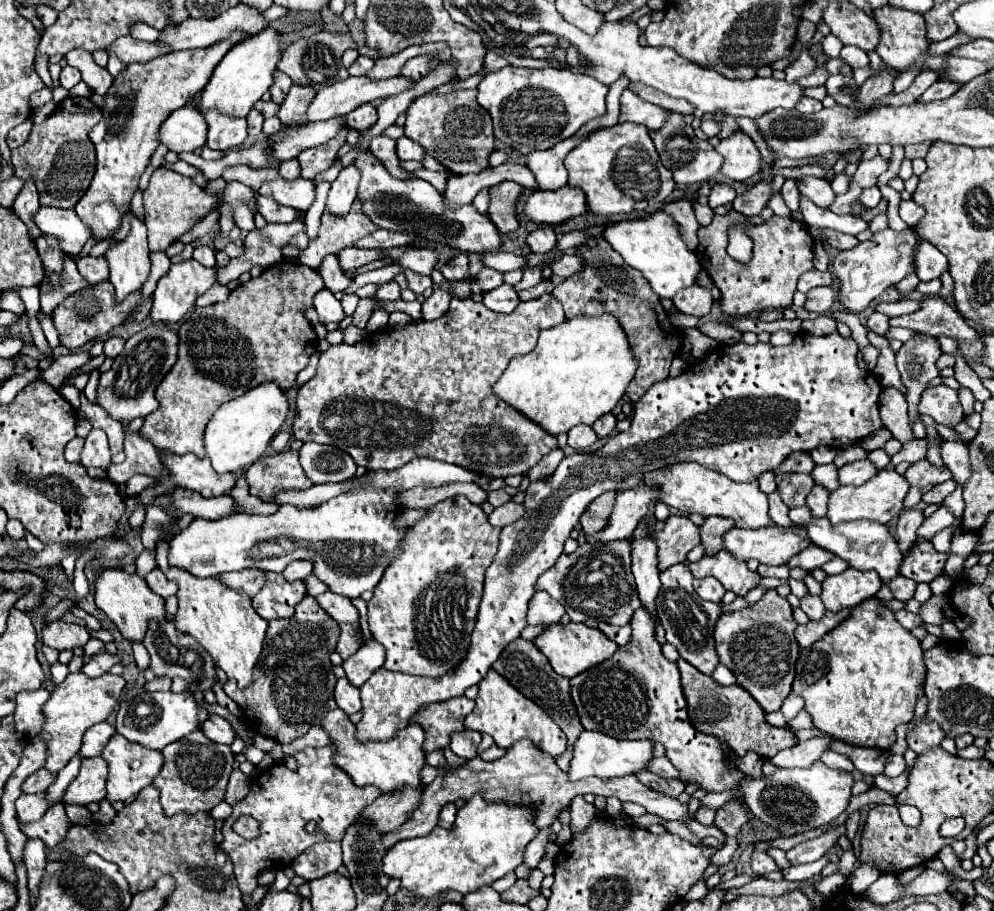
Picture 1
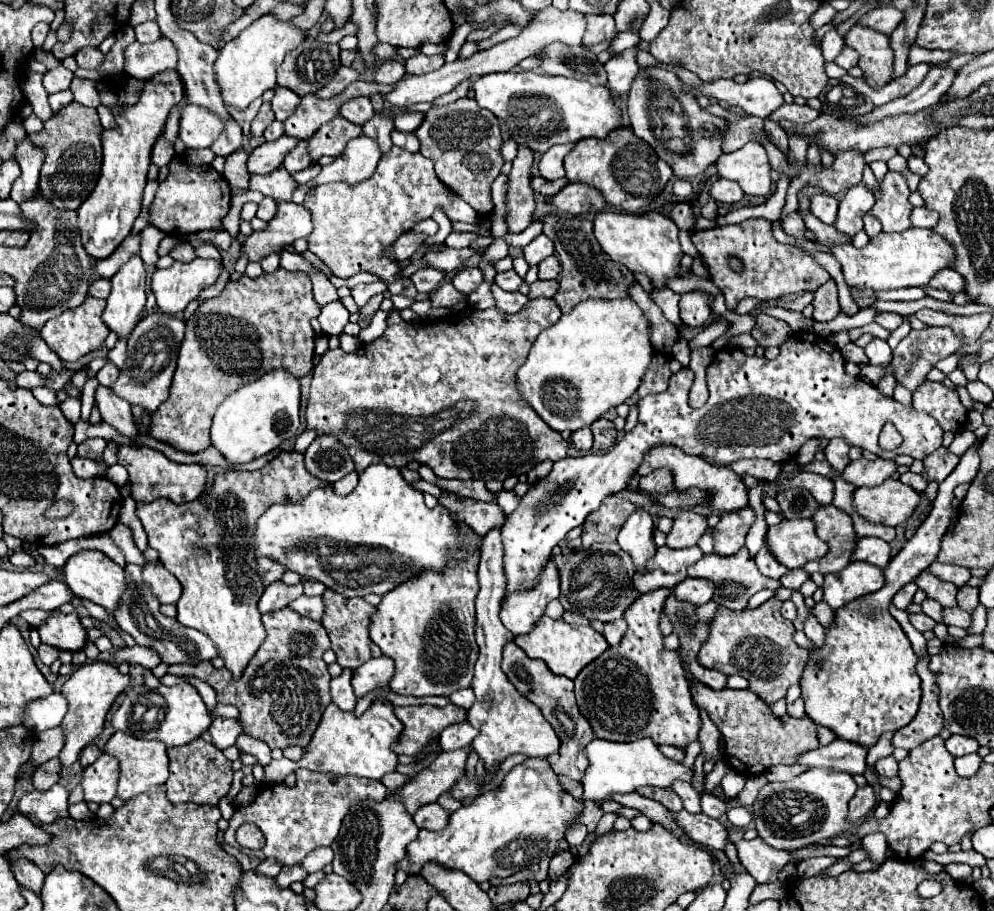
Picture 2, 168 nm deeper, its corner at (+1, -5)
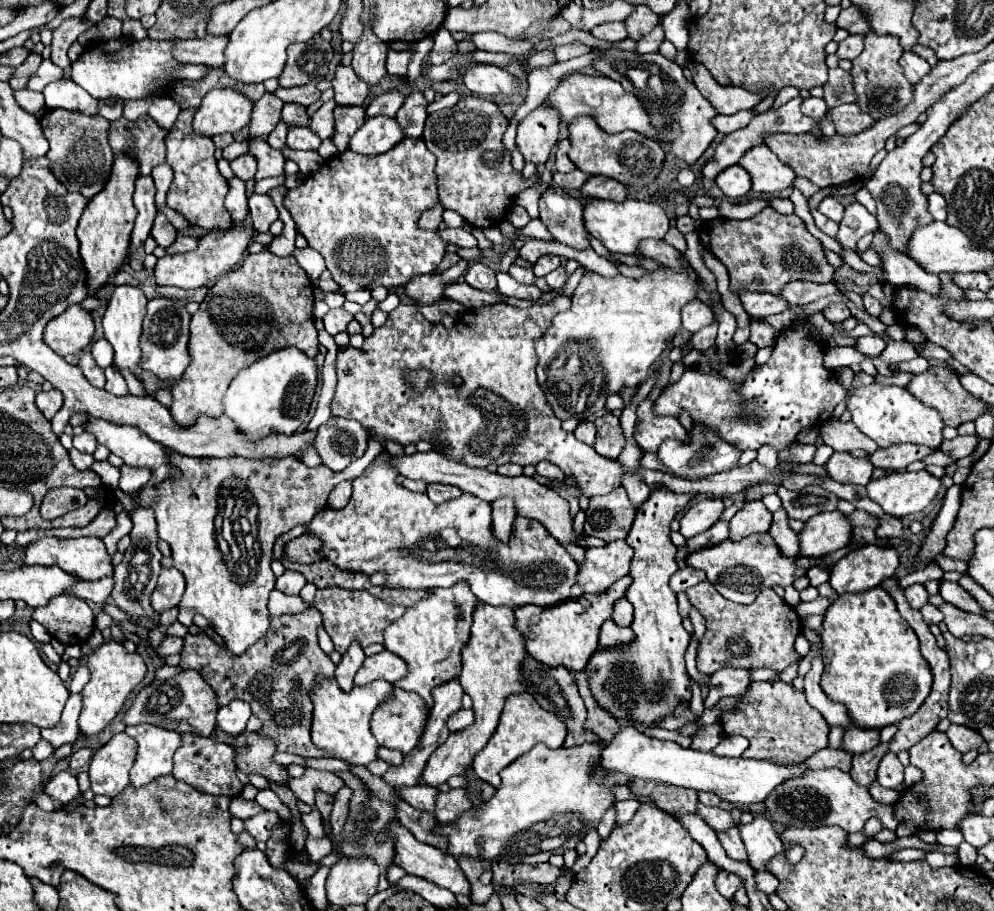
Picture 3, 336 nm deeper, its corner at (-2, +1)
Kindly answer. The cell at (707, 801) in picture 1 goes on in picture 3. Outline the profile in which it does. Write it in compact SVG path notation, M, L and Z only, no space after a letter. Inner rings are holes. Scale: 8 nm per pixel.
M823 769L809 771L805 777L797 781L785 781L779 785L767 799L765 807L769 817L777 825L797 825L797 827L819 827L819 825L839 825L847 833L863 831L867 819L877 817L877 801L863 789L859 783L851 779L849 773L839 769Z

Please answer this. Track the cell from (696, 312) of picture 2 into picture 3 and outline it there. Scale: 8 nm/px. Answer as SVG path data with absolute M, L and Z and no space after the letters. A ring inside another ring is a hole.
M699 299L691 301L689 305L685 305L681 315L683 315L683 327L689 333L697 333L699 329L703 329L703 327L713 323L713 311Z

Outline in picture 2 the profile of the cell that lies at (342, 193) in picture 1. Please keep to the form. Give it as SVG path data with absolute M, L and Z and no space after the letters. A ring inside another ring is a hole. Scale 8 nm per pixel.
M360 135L358 139L352 139L344 153L336 157L334 163L322 167L322 173L316 176L310 182L300 185L294 192L292 201L296 204L302 204L307 190L310 187L329 183L331 181L344 181L348 185L358 185L360 181L366 181L374 175L376 165L380 161L380 151L378 145L366 135Z

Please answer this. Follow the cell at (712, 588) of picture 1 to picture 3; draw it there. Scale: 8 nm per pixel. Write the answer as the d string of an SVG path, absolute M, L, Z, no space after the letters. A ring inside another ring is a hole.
M683 567L683 569L677 569L671 577L671 589L675 593L681 593L681 591L687 591L689 587L697 585L699 581L705 579L705 573L693 569L693 567Z

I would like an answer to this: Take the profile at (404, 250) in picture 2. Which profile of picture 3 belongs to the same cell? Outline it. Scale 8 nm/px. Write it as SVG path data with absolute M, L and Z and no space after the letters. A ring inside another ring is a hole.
M441 203L433 205L431 209L427 209L427 211L421 215L421 219L419 219L421 229L437 231L437 227L439 227L439 223L441 223L441 213L443 213L443 205L441 205Z

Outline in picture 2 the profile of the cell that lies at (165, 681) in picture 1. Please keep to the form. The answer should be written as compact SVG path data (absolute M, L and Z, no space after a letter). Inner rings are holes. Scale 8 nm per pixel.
M290 607L282 609L282 611L266 613L266 615L262 615L262 621L266 627L264 645L256 651L254 659L250 659L246 671L242 673L242 679L234 681L230 671L216 669L216 667L212 667L210 661L198 663L198 665L184 665L184 663L170 665L168 673L182 675L182 677L198 677L204 683L208 683L216 691L218 703L234 705L240 711L240 725L244 727L244 733L268 743L270 749L276 749L276 747L286 749L290 745L306 747L310 743L320 719L322 719L324 709L332 703L332 699L330 699L330 673L328 673L328 665L322 659L324 651L330 649L328 633L320 621L304 617Z

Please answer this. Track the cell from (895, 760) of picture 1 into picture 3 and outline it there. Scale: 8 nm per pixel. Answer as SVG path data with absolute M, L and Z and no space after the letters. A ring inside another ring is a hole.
M887 753L881 763L879 763L879 769L877 769L877 781L883 785L883 787L889 787L889 789L895 789L897 785L903 783L903 765L901 761L897 759L895 753Z

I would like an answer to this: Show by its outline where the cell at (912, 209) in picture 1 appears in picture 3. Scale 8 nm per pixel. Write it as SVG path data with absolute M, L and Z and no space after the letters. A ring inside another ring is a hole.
M937 193L929 195L929 213L933 215L935 221L945 221L947 219L947 205L945 205L943 195L937 195Z

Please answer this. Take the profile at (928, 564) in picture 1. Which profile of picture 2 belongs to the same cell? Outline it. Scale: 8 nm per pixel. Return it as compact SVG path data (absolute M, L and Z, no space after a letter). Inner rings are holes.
M922 571L914 581L928 597L936 599L942 607L956 607L958 587L954 583L946 583L936 575L932 575L930 571Z

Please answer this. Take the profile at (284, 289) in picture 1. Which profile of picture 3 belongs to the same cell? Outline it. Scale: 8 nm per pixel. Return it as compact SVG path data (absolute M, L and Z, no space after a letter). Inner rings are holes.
M269 251L259 255L247 255L243 265L231 273L225 273L205 295L199 305L199 311L191 317L191 339L189 353L191 363L185 369L183 377L173 385L173 405L171 415L181 427L193 425L197 415L207 413L211 417L219 417L223 413L223 395L231 383L231 379L243 369L249 367L257 357L281 347L299 347L315 357L319 353L317 329L313 325L313 283L307 273L299 267L293 257L277 257Z

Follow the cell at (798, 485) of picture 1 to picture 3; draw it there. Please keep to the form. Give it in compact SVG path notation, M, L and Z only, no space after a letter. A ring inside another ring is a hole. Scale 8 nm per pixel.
M809 485L801 491L789 491L785 487L777 489L777 495L783 501L783 507L787 509L791 519L801 519L807 521L817 513L823 511L835 511L839 497L831 491L825 491L817 485Z

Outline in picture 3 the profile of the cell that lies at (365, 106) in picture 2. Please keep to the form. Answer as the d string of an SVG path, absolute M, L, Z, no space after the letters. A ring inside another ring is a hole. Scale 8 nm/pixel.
M339 65L331 81L337 105L363 105L369 95L369 85L355 77L351 67Z

